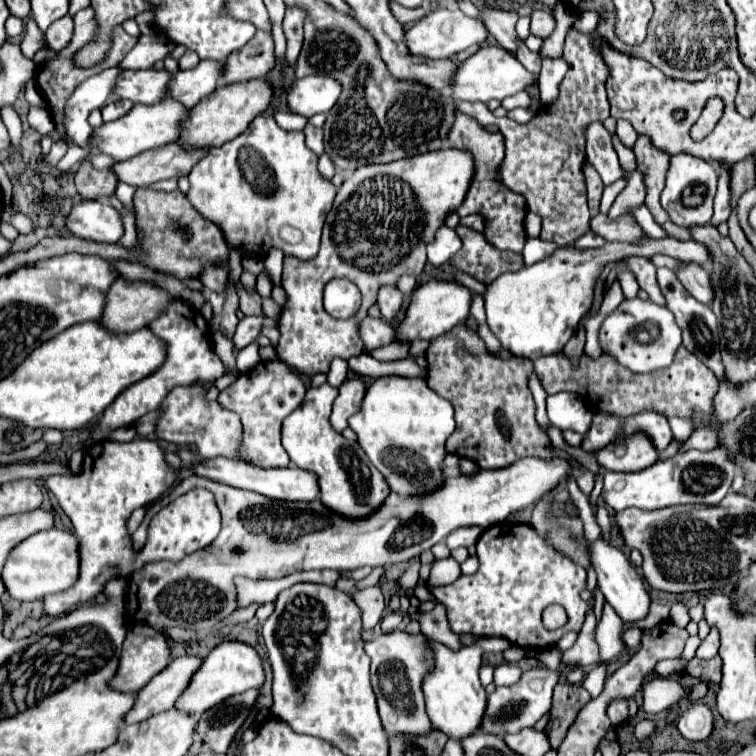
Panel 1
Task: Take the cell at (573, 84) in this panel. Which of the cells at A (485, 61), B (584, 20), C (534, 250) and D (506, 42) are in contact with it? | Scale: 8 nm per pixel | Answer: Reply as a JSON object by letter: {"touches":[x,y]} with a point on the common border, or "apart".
{"A":{"touches":[472,102]},"B":{"touches":[583,32]},"C":{"touches":[549,241]},"D":"apart"}

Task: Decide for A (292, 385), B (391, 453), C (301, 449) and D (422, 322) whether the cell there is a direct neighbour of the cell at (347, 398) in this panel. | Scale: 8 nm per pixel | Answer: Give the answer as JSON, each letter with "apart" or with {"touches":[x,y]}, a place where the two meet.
{"A":"apart","B":{"touches":[359,408]},"C":{"touches":[331,412]},"D":"apart"}

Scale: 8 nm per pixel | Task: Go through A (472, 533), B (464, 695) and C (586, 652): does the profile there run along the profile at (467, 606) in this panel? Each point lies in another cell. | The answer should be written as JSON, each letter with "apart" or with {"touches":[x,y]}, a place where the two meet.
{"A":{"touches":[479,536]},"B":{"touches":[495,636]},"C":{"touches":[584,620]}}

